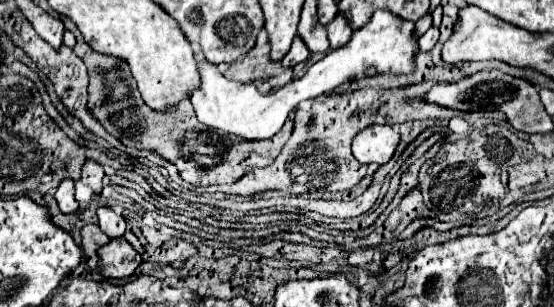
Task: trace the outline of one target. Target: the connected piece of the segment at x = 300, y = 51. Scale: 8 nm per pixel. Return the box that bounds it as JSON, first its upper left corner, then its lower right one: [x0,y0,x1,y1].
[282,36,310,68]

